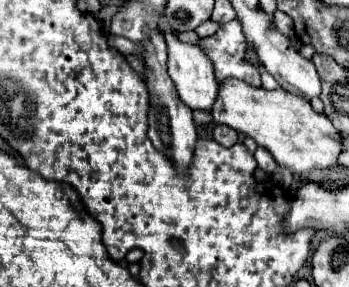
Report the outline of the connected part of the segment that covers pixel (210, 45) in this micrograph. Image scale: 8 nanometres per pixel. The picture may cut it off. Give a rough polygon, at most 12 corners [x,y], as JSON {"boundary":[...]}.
{"boundary":[[240,21],[202,39],[218,81],[236,77],[256,87],[260,71],[244,57]]}

